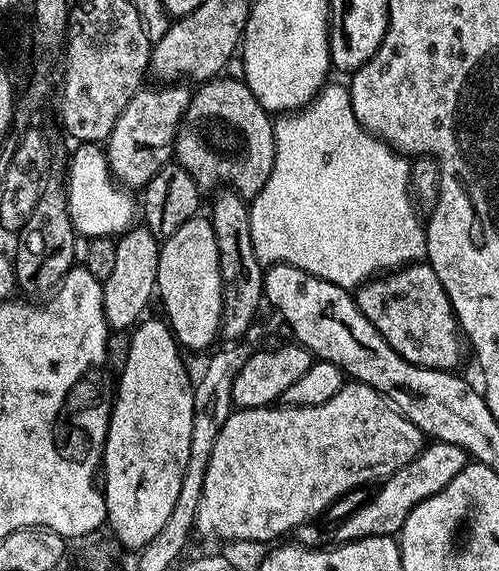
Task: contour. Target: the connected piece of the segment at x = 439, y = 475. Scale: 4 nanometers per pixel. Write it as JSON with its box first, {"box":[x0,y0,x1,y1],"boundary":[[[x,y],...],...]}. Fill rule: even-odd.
{"box":[298,441,468,549],"boundary":[[[431,441],[424,444],[419,454],[409,463],[405,463],[405,467],[389,474],[378,486],[380,489],[364,505],[357,506],[352,513],[345,514],[340,521],[335,511],[328,511],[299,526],[298,544],[305,545],[309,549],[325,549],[344,545],[350,541],[360,541],[366,537],[390,537],[398,534],[405,519],[409,519],[409,511],[413,511],[417,503],[429,499],[429,495],[437,495],[441,487],[449,487],[449,483],[453,483],[453,479],[461,475],[461,471],[468,463],[467,453],[453,443]]]}

